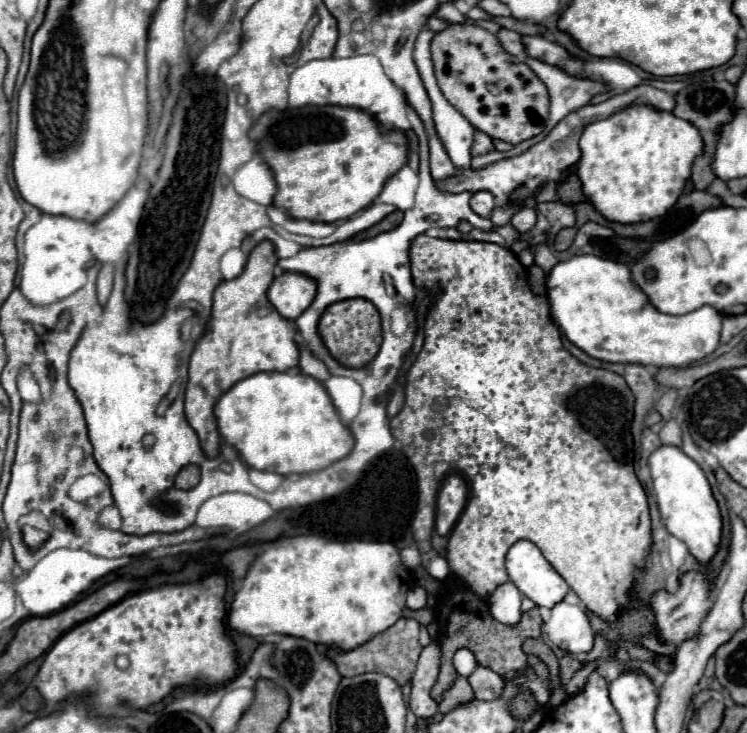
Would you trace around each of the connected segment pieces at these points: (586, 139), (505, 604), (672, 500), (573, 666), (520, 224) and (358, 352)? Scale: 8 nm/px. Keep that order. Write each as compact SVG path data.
M645 104L629 106L605 120L589 124L583 130L579 146L581 146L581 160L577 174L583 182L585 196L595 204L595 208L607 220L621 224L645 222L663 216L677 202L685 186L685 180L691 174L693 158L703 152L703 140L693 124L675 118L671 112L661 112Z
M513 582L499 584L489 598L489 610L501 624L513 626L521 618L521 592Z
M661 444L655 452L649 456L649 468L653 478L653 488L659 504L661 518L667 526L667 530L683 540L691 554L701 562L709 562L713 554L717 552L719 538L721 538L721 514L719 506L713 498L711 486L697 462L693 462L679 446Z
M573 656L561 658L559 664L561 664L561 680L563 680L563 684L567 684L567 680L581 668L581 662L577 662Z
M521 208L521 210L511 218L511 224L515 226L515 230L517 230L519 234L525 234L525 232L529 232L529 230L535 226L535 220L537 220L537 216L535 216L535 210L533 210L533 208Z
M349 298L331 304L321 320L319 320L319 336L331 356L347 368L363 368L377 356L381 342L383 342L383 332L381 332L381 320L379 320L379 310L365 298Z

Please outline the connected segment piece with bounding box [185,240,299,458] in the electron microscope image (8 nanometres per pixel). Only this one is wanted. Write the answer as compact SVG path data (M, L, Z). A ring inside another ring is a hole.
M261 242L249 254L241 276L221 282L213 292L213 308L205 334L197 340L189 358L189 382L185 390L185 418L197 432L207 458L215 458L221 448L221 436L213 418L213 406L239 380L257 372L287 372L297 366L299 350L293 340L291 324L277 314L267 300L267 288L273 282L277 264L271 242Z

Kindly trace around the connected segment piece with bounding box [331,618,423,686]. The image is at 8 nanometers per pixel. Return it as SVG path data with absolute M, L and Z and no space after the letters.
M399 618L391 628L377 634L373 640L365 642L363 646L355 648L351 652L343 652L343 654L331 652L331 658L337 664L339 674L343 674L343 676L357 676L357 674L365 674L365 672L381 672L381 674L387 674L393 680L397 680L399 686L403 686L415 670L421 648L423 646L419 644L419 622L413 620L413 618Z

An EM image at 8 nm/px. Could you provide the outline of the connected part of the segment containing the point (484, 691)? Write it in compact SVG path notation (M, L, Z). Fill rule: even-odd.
M477 666L473 670L473 674L469 676L469 684L479 700L493 700L503 690L503 678L485 666Z

